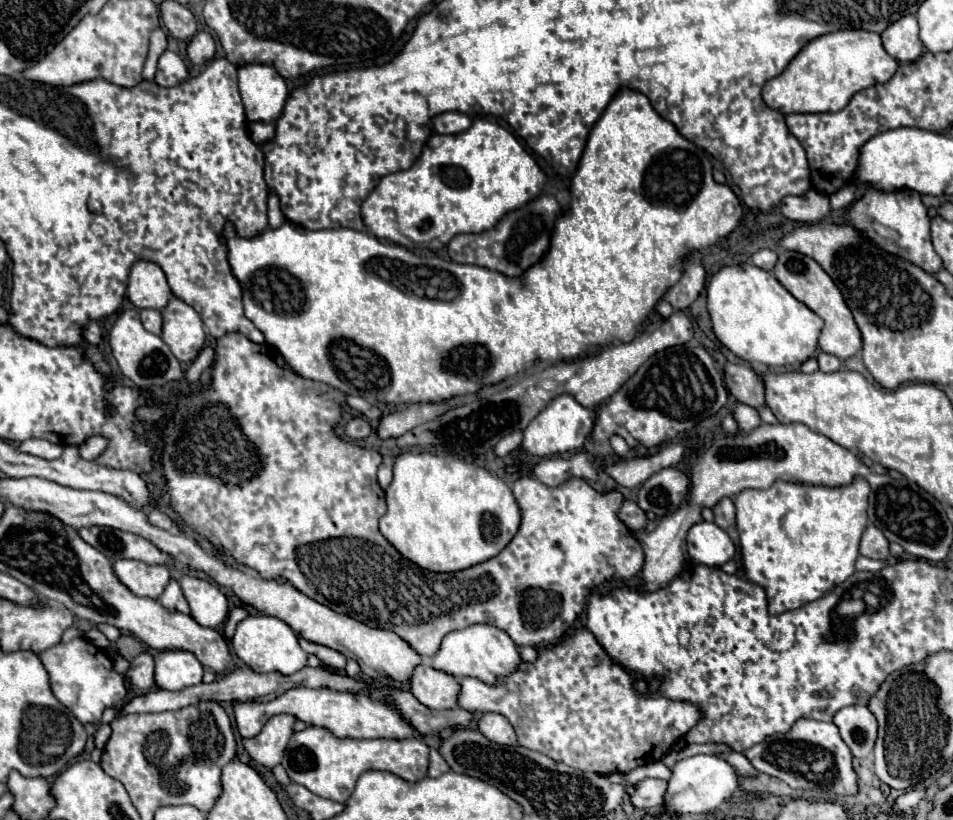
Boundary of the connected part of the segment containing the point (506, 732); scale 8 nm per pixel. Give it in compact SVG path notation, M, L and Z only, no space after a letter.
M488 712L488 714L482 714L480 722L478 722L478 730L490 740L490 742L496 742L496 744L502 744L502 746L518 746L518 740L516 740L516 734L514 734L514 728L508 724L508 720L500 714L494 714L494 712Z

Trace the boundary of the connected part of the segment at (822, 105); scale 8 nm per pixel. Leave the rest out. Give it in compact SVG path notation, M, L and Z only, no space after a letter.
M838 30L810 40L782 74L768 80L762 90L764 102L782 114L818 114L842 110L852 94L874 84L888 82L898 62L882 48L880 34L866 30Z

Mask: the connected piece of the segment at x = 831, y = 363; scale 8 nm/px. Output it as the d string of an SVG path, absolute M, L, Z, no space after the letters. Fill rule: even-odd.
M820 352L818 354L818 366L820 366L822 372L836 372L836 370L842 368L842 362L836 356L832 356L832 354Z

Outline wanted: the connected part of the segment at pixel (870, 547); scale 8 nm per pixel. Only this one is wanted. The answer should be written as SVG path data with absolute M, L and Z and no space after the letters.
M868 526L860 540L860 554L874 560L888 560L888 540L876 526Z

